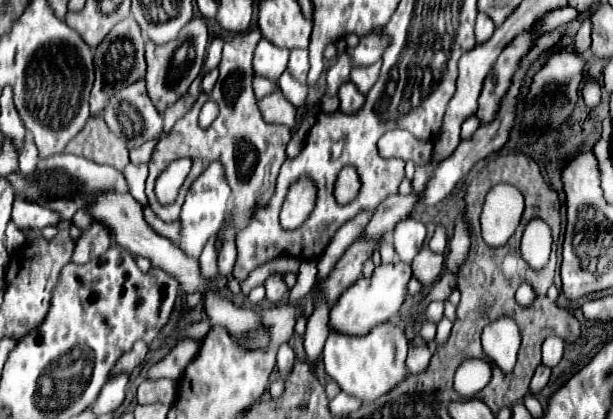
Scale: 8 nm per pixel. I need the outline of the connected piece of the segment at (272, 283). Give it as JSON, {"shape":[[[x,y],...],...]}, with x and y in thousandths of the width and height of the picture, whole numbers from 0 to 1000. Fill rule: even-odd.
{"shape":[[[442,656],[432,671],[432,690],[436,690],[436,718],[439,723],[455,723],[468,709],[468,685],[462,675],[462,656]]]}

